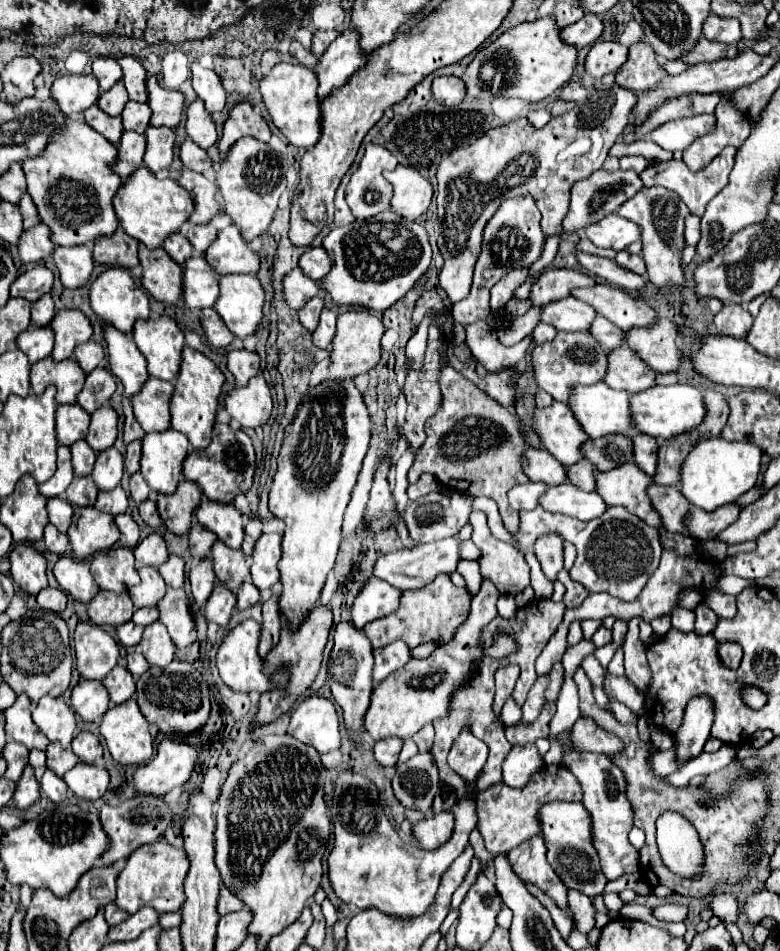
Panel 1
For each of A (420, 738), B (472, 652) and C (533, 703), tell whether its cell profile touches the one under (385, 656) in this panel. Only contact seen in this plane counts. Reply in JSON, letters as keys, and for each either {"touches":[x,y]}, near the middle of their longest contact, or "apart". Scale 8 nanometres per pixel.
{"A":"apart","B":{"touches":[393,672]},"C":"apart"}

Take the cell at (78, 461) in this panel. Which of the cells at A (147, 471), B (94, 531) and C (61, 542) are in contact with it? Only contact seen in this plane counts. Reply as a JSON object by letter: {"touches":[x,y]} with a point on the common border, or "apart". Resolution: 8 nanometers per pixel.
{"A":"apart","B":"apart","C":"apart"}

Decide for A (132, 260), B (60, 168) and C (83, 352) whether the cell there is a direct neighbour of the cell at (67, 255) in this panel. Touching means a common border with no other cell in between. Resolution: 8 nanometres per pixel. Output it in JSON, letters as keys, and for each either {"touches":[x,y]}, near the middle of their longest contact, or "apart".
{"A":{"touches":[92,254]},"B":{"touches":[74,245]},"C":"apart"}

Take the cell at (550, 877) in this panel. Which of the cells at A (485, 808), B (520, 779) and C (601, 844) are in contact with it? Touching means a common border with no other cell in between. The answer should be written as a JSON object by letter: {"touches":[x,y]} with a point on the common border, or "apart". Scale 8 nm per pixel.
{"A":{"touches":[522,843]},"B":"apart","C":"apart"}

